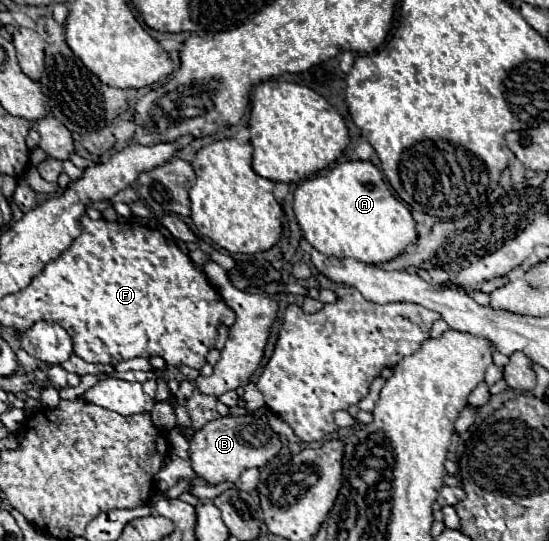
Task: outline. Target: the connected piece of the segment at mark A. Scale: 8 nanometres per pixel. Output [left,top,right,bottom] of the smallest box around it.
[293,161,417,265]

